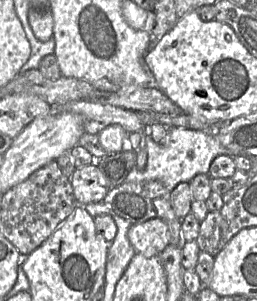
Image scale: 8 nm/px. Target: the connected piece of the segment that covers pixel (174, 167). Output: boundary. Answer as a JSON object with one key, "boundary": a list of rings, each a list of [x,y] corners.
{"boundary":[[[145,125],[143,129],[146,135],[147,152],[147,164],[143,170],[138,169],[136,166],[136,150],[131,149],[117,154],[109,154],[101,147],[98,134],[83,133],[78,145],[87,149],[96,160],[121,161],[125,165],[126,170],[129,171],[125,180],[130,182],[157,180],[162,182],[170,192],[181,182],[190,183],[197,174],[209,174],[210,165],[217,156],[221,154],[232,157],[237,156],[222,146],[215,134],[206,131],[180,127],[169,128],[167,144],[161,145],[151,138],[150,125]]]}

